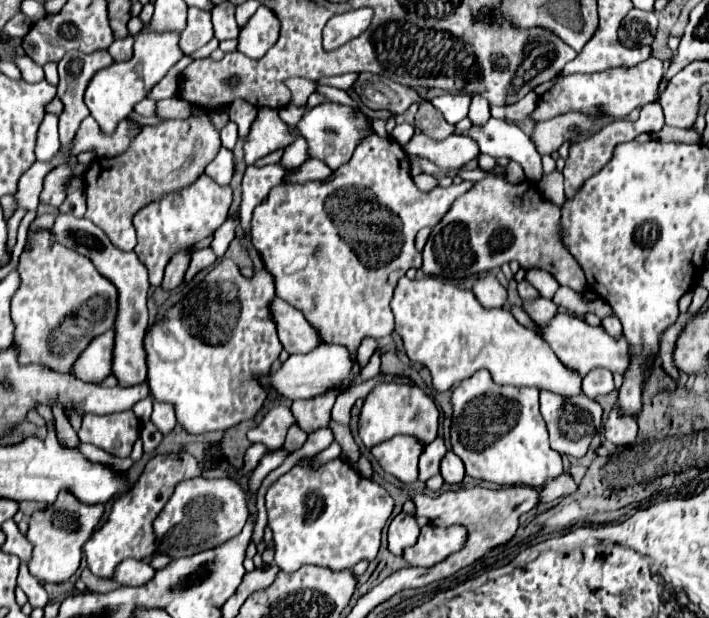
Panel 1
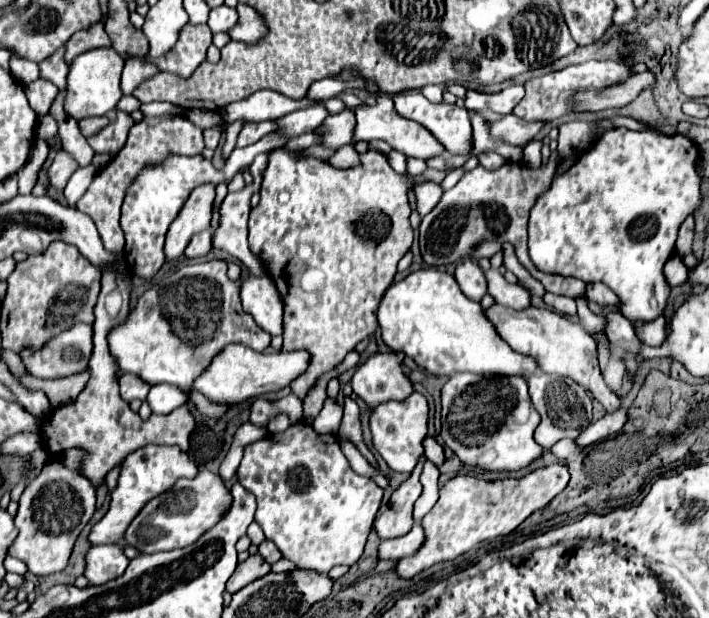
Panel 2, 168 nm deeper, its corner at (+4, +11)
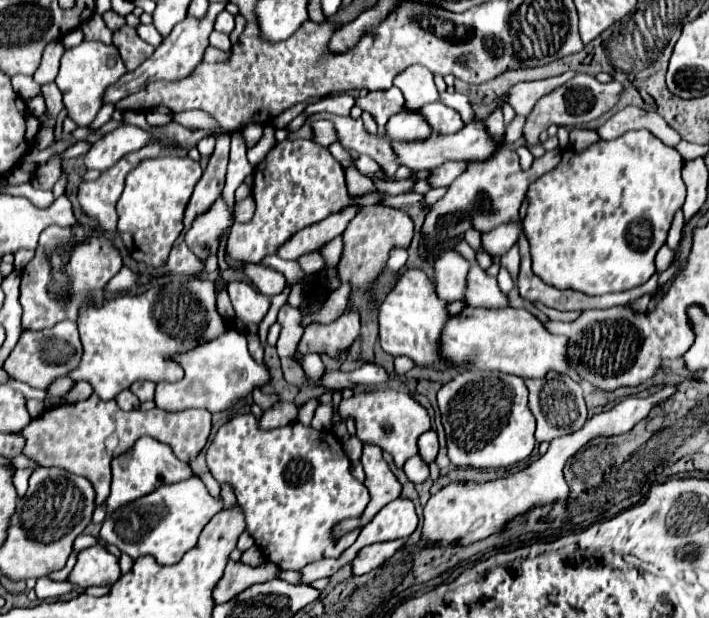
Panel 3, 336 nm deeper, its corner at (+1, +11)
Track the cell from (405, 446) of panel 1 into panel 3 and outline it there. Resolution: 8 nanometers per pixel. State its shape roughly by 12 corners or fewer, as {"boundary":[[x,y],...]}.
{"boundary":[[388,387],[342,399],[334,433],[390,453],[398,469],[418,455],[430,417]]}

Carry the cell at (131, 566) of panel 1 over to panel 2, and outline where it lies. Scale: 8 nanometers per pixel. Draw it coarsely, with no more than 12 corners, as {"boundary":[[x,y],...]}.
{"boundary":[[99,545],[87,553],[85,577],[103,585],[125,573],[121,545]]}

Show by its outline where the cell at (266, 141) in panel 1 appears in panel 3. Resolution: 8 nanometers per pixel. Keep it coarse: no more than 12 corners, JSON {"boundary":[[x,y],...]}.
{"boundary":[[336,93],[306,107],[306,113],[328,111],[350,115],[356,97]]}

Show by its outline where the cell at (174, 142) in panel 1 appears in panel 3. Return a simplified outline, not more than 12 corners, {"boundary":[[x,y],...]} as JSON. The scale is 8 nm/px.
{"boundary":[[148,147],[124,155],[96,181],[80,185],[84,213],[112,239],[124,179],[146,157],[178,155],[180,147]]}

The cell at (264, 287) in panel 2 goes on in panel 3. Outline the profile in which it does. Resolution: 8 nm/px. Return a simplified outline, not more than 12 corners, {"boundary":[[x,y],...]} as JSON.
{"boundary":[[228,283],[238,319],[262,321],[270,299],[250,283]]}

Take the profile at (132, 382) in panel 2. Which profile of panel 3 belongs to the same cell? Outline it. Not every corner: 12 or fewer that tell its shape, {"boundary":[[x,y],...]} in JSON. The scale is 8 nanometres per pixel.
{"boundary":[[136,381],[130,391],[140,401],[154,397],[152,381]]}

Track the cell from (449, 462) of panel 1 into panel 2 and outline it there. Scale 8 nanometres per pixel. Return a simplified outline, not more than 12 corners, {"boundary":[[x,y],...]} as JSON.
{"boundary":[[425,437],[427,459],[437,467],[445,463],[445,451],[433,437]]}

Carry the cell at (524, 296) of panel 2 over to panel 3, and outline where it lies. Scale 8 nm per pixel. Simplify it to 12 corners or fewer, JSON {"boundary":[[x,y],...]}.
{"boundary":[[478,265],[468,271],[466,307],[506,307],[508,299]]}

